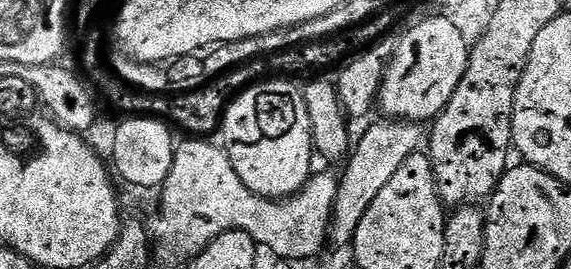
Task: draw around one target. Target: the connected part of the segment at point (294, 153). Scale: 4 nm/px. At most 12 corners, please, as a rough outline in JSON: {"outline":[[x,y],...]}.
{"outline":[[303,91],[235,95],[222,145],[241,184],[290,198],[311,179]]}

